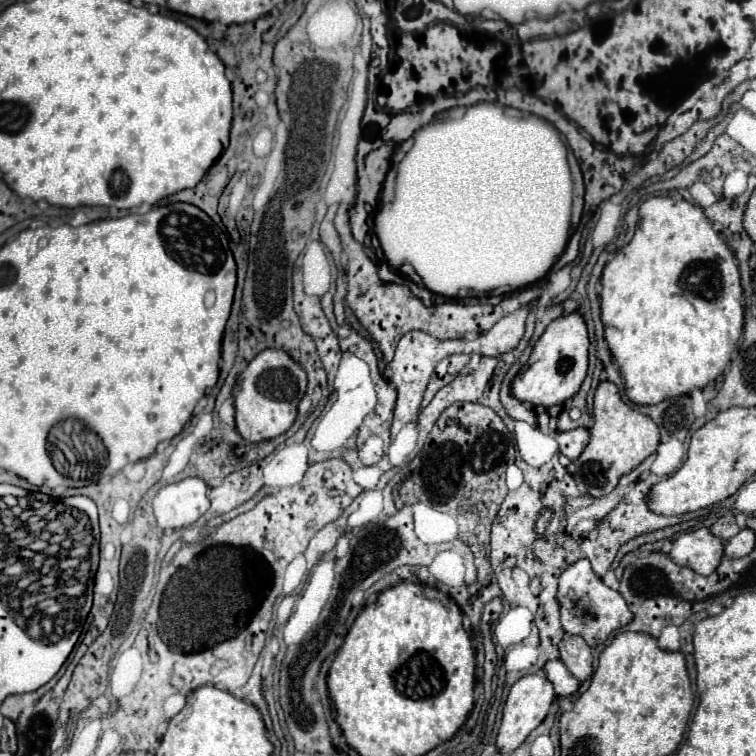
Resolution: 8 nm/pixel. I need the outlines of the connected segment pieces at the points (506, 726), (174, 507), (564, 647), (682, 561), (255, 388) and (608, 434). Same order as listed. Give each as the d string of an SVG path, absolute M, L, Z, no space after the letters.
M528 674L524 678L520 678L510 688L510 694L504 702L502 722L500 722L500 730L498 730L498 738L496 738L496 748L500 750L500 754L508 754L508 752L516 750L526 740L526 736L536 726L540 726L540 722L546 718L554 698L556 698L554 688L552 688L552 684L548 682L548 678L544 674Z
M184 478L162 486L154 496L154 516L160 528L186 528L208 508L208 486L202 478Z
M566 636L560 644L560 660L582 682L592 674L592 650L582 636Z
M698 528L678 536L672 542L668 556L672 556L680 566L688 566L702 576L710 576L724 556L724 542L712 536L708 528Z
M262 350L240 374L234 390L236 430L248 442L262 442L284 434L298 412L298 402L306 392L306 372L284 350Z
M600 382L594 392L594 426L590 428L590 442L576 460L576 480L584 482L590 496L606 496L616 488L624 474L632 472L640 462L656 452L658 442L660 430L654 420L632 410L620 398L620 392L612 382Z

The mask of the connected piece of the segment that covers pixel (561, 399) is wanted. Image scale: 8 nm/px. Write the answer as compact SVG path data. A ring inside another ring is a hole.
M564 314L556 320L552 320L544 334L536 340L530 360L526 366L516 374L512 380L510 392L516 400L528 402L528 404L542 404L544 408L550 408L554 404L564 404L570 400L578 390L580 384L586 378L588 370L588 330L580 314Z

